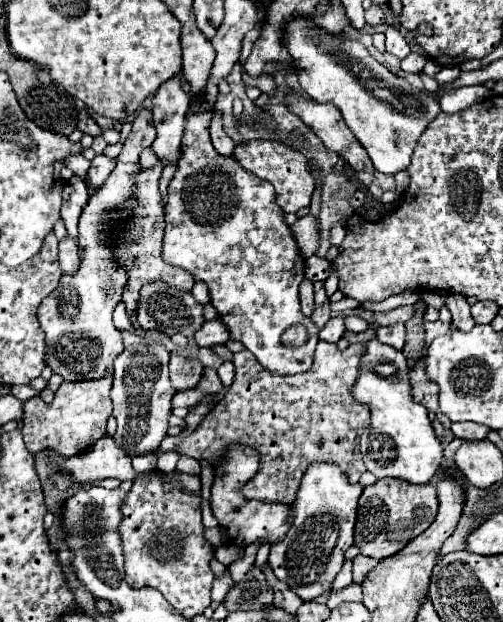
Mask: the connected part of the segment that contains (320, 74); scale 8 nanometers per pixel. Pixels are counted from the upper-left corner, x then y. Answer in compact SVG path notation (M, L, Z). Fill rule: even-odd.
M306 16L292 18L286 24L282 40L298 72L298 82L302 90L316 102L332 102L340 108L348 128L372 158L374 168L388 176L406 170L406 166L410 166L410 158L418 144L418 138L422 136L422 130L426 130L426 126L442 112L438 100L424 92L422 96L418 96L420 98L418 104L422 104L422 112L410 116L400 114L390 104L376 100L374 94L368 90L368 86L402 88L402 90L406 88L406 92L410 92L410 88L404 84L404 80L400 80L388 68L376 62L360 40L348 38L344 34L332 36L326 30L318 28ZM374 74L380 78L374 78ZM366 76L370 76L370 80L366 80Z

